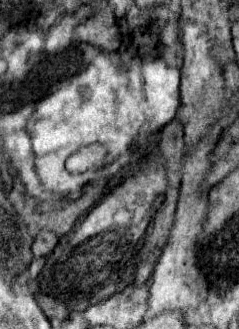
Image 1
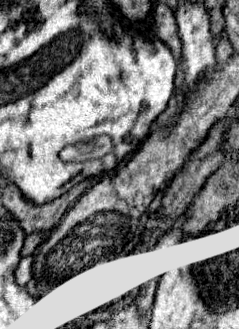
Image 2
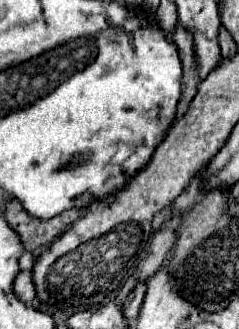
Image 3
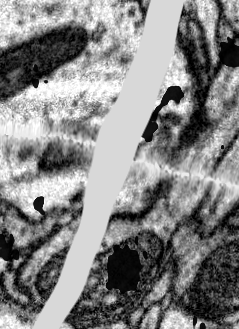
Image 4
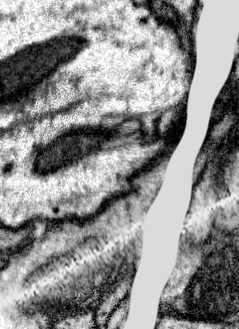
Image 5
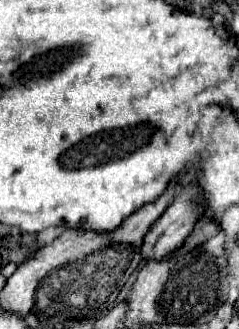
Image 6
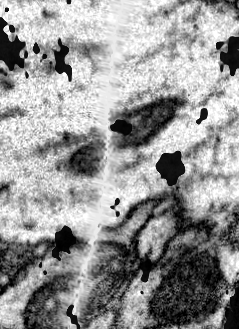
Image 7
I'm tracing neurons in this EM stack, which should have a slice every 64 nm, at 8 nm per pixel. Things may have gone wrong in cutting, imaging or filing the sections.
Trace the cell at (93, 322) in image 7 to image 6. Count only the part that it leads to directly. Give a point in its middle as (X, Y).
(106, 327)

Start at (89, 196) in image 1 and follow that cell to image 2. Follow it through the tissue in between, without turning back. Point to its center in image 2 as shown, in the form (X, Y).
(49, 216)

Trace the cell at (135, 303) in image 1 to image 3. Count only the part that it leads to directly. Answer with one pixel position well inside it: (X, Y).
(111, 318)

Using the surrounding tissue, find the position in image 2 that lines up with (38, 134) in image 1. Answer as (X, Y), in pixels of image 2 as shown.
(31, 123)

